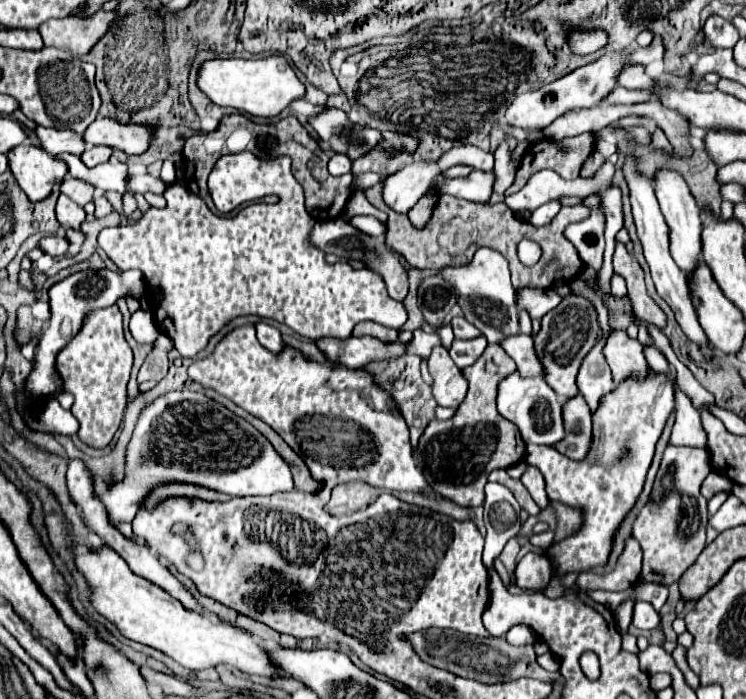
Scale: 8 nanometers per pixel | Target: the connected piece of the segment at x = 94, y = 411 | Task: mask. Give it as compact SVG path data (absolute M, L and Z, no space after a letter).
M118 306L88 314L78 336L58 352L56 368L62 374L64 392L74 396L72 414L80 422L78 436L94 448L108 446L124 414L126 384L132 368L132 350L122 332L122 314Z

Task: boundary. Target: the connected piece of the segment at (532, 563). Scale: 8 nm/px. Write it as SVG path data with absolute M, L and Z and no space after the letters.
M528 552L516 566L516 584L526 590L542 590L550 582L552 574L554 570L546 554Z

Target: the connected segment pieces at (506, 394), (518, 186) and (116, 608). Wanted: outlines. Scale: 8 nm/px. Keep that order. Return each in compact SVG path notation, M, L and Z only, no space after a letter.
M518 372L506 376L498 384L498 410L504 418L514 422L520 428L520 434L526 444L544 444L556 446L564 440L564 420L562 404L554 390L540 378L522 378Z
M580 134L574 138L564 138L560 142L542 140L542 142L536 142L534 146L528 146L522 156L516 182L504 192L504 196L510 196L522 190L528 178L544 168L554 170L564 180L576 180L580 174L582 162L588 158L592 150L594 150L592 134Z
M102 548L98 552L78 554L76 562L80 572L84 572L88 584L94 588L94 608L110 622L114 622L126 638L160 650L188 670L204 670L218 664L230 664L248 674L276 674L276 668L270 666L270 660L266 654L262 654L262 646L256 644L250 634L234 628L228 622L216 622L214 618L186 610L160 586L154 586L146 578L136 576L114 550Z

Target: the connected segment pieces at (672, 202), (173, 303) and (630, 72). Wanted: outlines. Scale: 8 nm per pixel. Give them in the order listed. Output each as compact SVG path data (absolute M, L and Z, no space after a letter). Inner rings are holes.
M666 168L658 170L654 174L654 192L656 192L656 198L660 202L660 210L666 218L666 224L670 226L670 252L672 252L672 258L678 264L678 268L684 270L690 276L694 272L694 266L698 264L700 252L702 252L700 208L698 208L694 196L690 194L690 188L688 188L686 180L676 170L666 170Z
M282 156L282 158L274 158L274 160L266 160L266 162L258 162L258 166L256 166L256 168L260 168L260 170L254 170L254 168L252 168L252 172L254 172L254 176L256 176L256 178L254 178L254 180L268 180L268 182L274 182L274 184L272 184L272 186L274 186L274 194L278 194L278 196L280 196L280 202L278 202L278 204L266 204L266 203L253 203L253 204L250 204L250 205L248 205L248 202L244 202L244 203L247 203L247 206L246 206L246 208L244 208L244 210L240 210L240 212L238 212L238 214L236 214L236 216L216 216L216 214L214 214L214 212L210 212L210 208L208 208L208 206L206 206L206 202L204 202L204 200L202 200L202 198L200 198L200 196L196 196L196 194L192 194L192 192L190 192L190 190L188 190L188 188L186 188L186 186L184 186L184 184L180 184L180 182L174 182L174 184L172 184L172 186L170 186L170 188L168 188L168 190L166 190L166 192L164 192L164 198L166 198L166 202L168 202L168 204L166 204L166 208L164 208L164 210L158 210L158 208L152 208L152 206L150 206L150 208L148 208L148 212L144 212L144 214L142 214L142 218L140 218L140 220L138 220L138 222L134 222L134 224L128 224L128 226L116 226L116 228L106 228L106 230L102 230L102 232L100 232L100 236L98 236L98 244L100 244L100 248L102 248L102 250L104 250L104 252L106 252L106 254L108 254L108 258L110 258L110 260L112 260L112 262L114 262L114 264L116 264L116 266L118 266L118 268L120 268L120 270L130 270L130 268L138 268L138 270L142 270L142 274L144 274L144 278L146 278L146 282L150 282L150 286L158 286L158 288L156 288L156 290L158 290L158 292L160 292L160 296L162 296L162 298L160 298L160 300L158 300L158 302L156 302L156 304L154 304L154 316L156 316L156 322L158 322L158 326L160 326L160 330L164 330L164 334L173 334L173 336L174 336L174 338L173 338L173 339L172 339L172 340L173 340L173 342L174 342L174 347L175 347L175 348L176 348L176 349L177 349L177 350L178 350L178 352L179 352L179 353L180 353L180 354L181 354L181 356L182 356L182 357L183 357L183 358L193 358L193 357L194 357L194 356L196 356L196 355L197 355L197 354L198 354L198 353L199 353L199 352L200 352L200 351L201 351L201 350L203 350L203 349L204 349L204 348L206 348L206 344L208 344L208 340L210 340L210 338L212 338L212 336L214 336L214 334L218 334L218 332L220 332L220 330L222 330L222 328L224 328L224 326L226 326L226 324L228 324L228 322L232 322L232 320L234 320L234 318L238 318L238 316L248 316L248 314L256 314L256 316L260 316L260 318L272 318L272 320L276 320L276 322L280 322L280 324L286 324L286 326L290 326L290 328L292 328L292 330L294 330L294 332L298 332L298 334L300 334L300 336L308 336L308 338L312 338L312 340L318 340L318 338L322 338L322 334L330 334L330 336L340 336L340 338L348 338L348 336L350 336L350 334L352 334L352 330L354 330L354 326L356 326L356 324L358 324L358 322L364 322L364 320L372 320L372 322L378 322L378 324L384 324L384 326L390 326L390 328L402 328L402 326L404 326L404 322L406 322L406 320L408 320L408 314L406 314L406 308L404 308L404 306L402 306L402 302L394 302L394 300L392 300L392 298L390 298L390 296L388 296L388 294L386 294L386 284L384 284L384 282L382 282L382 276L380 276L380 274L374 274L374 272L372 272L372 270L368 270L368 268L360 268L360 270L354 270L354 268L352 268L352 266L350 266L350 264L328 264L328 262L326 262L326 254L324 254L324 252L322 252L322 250L318 250L318 248L316 248L316 246L312 246L312 244L310 244L310 240L308 240L308 238L310 238L310 232L312 232L312 226L314 226L314 224L315 224L315 222L316 222L316 220L315 220L315 219L314 219L314 218L312 218L312 216L310 216L310 214L308 214L308 212L306 212L306 208L304 208L304 190L302 190L302 186L300 186L300 184L298 184L298 180L296 180L296 178L294 178L294 174L292 174L292 170L290 170L290 158L288 158L288 156Z
M630 66L628 70L624 70L624 72L620 74L618 84L624 86L624 88L630 88L630 90L642 90L642 88L652 88L652 86L656 86L656 82L644 72L642 66Z

